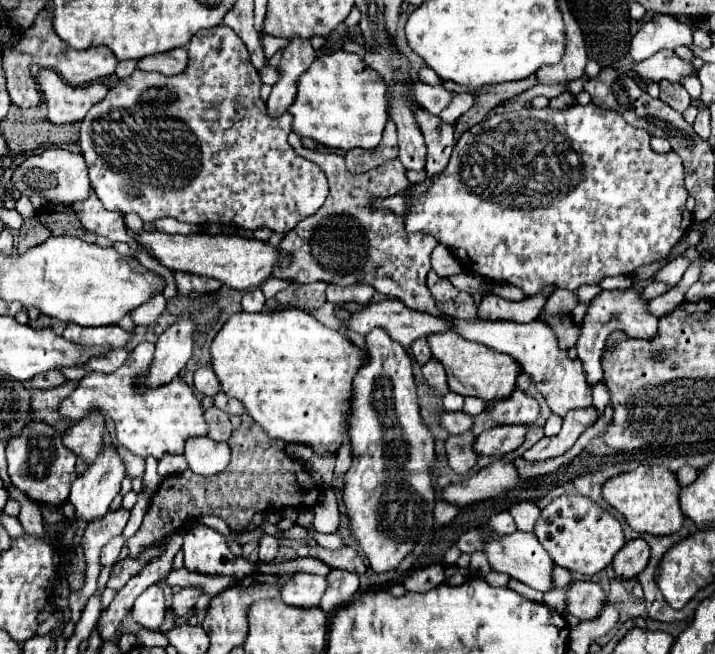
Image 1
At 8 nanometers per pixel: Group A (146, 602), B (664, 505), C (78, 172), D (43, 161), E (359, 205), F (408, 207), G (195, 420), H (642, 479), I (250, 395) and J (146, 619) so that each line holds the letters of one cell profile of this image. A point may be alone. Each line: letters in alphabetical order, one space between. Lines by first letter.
A J
B H
C D
E
F
G
I

